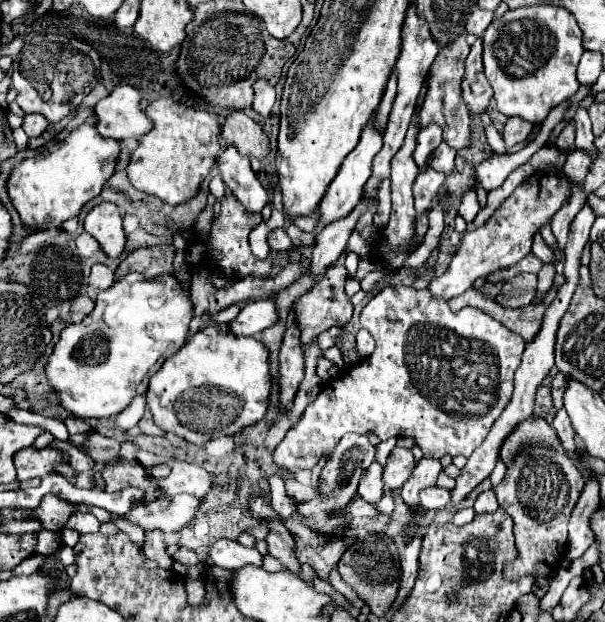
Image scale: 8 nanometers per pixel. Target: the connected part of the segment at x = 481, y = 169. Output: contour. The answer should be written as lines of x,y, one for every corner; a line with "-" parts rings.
540,130
540,134
526,148
522,148
520,152
514,152
514,154
496,154
496,156
480,162
476,166
476,170
474,170
476,178
480,180
480,184
488,192
494,190
494,188
498,188
498,186
502,186
502,182
508,178
508,174
512,170
516,170
518,166
522,166
526,160
530,160
530,156
534,152
538,152
546,144
548,138
550,138
550,132

